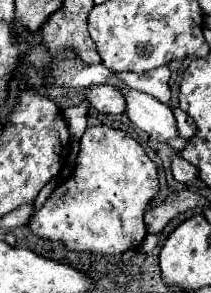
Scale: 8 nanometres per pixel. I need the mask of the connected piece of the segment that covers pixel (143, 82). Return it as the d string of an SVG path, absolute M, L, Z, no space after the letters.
M161 66L149 72L141 72L141 74L129 74L129 72L115 72L113 74L117 80L121 80L123 84L129 84L129 88L137 88L141 92L151 94L153 98L169 104L169 68Z

